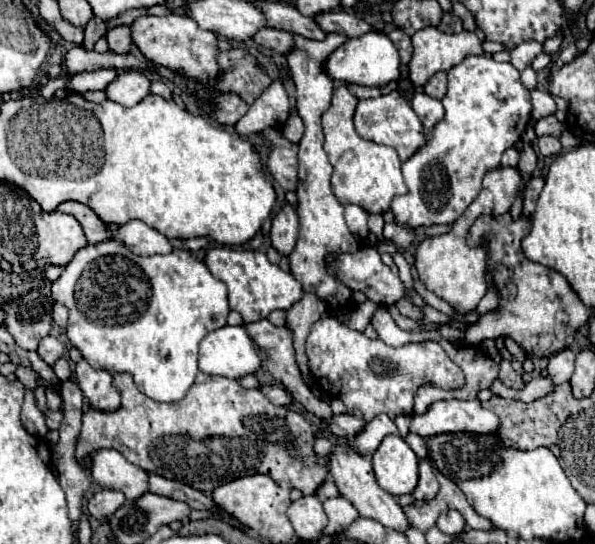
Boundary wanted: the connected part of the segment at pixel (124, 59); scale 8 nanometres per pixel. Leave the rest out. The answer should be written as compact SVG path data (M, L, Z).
M72 47L64 55L64 75L72 77L82 71L98 71L98 69L142 69L150 71L150 65L146 61L140 61L132 53L96 53L84 47Z

